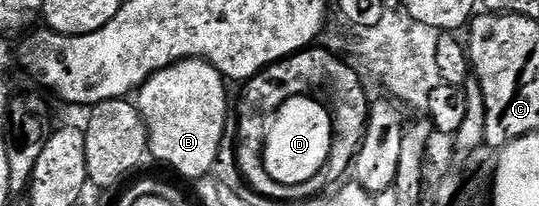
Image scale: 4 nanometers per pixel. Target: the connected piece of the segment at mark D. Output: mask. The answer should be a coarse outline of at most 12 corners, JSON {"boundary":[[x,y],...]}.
{"boundary":[[314,96],[289,98],[266,133],[268,176],[305,186],[327,169],[334,120]]}

